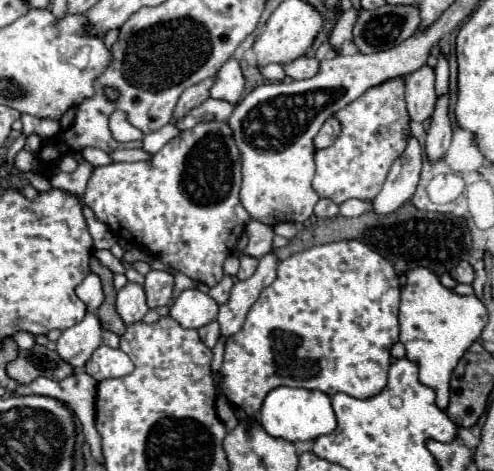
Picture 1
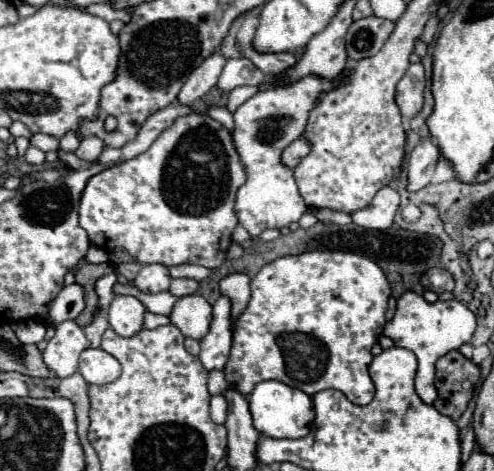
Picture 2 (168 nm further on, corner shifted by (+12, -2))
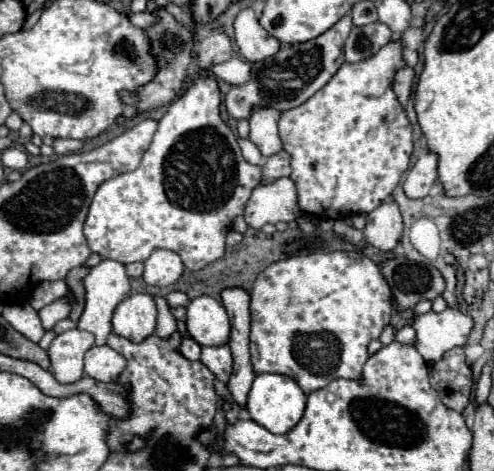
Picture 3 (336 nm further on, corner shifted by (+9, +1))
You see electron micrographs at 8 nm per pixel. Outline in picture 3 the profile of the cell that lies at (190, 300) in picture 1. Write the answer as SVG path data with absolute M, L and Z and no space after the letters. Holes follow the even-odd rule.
M197 296L187 304L187 332L201 346L219 346L229 340L229 316L221 302L211 296Z

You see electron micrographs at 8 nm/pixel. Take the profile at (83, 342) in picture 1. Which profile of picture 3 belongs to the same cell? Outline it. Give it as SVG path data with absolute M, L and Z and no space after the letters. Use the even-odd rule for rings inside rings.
M73 328L55 336L49 346L49 358L53 374L59 382L75 382L83 376L83 356L93 346L95 336L91 332Z

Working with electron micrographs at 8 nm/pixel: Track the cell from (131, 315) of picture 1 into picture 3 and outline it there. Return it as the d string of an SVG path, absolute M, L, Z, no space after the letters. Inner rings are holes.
M131 294L113 312L113 332L131 342L141 342L155 332L155 318L153 298L149 294Z

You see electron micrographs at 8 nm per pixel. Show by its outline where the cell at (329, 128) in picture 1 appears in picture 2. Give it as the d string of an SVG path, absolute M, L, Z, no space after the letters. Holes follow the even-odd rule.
M300 137L300 139L296 139L294 143L290 143L286 149L284 149L284 153L282 153L282 163L288 167L288 169L294 169L300 161L302 161L302 157L306 157L310 153L310 145L308 145L308 141L304 139L304 137Z

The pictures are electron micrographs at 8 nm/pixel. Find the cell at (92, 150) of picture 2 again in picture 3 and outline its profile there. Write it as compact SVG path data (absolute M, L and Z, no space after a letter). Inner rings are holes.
M57 138L53 148L55 148L55 154L63 156L63 154L71 154L71 152L79 152L83 148L85 142L81 140L63 140L63 138Z

